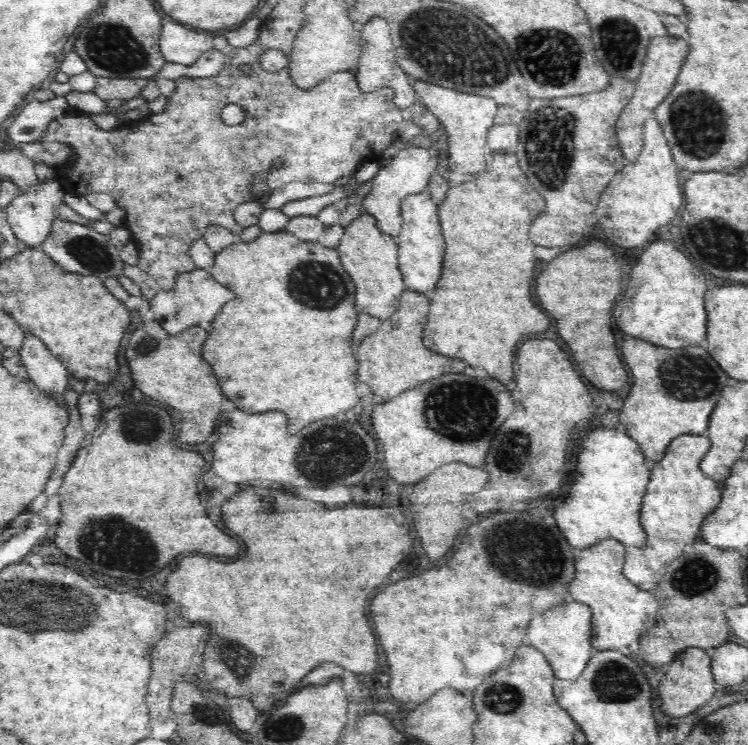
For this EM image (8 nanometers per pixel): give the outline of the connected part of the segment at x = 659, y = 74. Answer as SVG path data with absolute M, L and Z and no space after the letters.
M666 35L661 37L654 37L647 48L647 55L642 65L642 72L640 78L635 81L635 92L632 99L623 108L622 114L616 123L616 133L619 148L624 152L630 162L634 162L642 152L643 130L644 123L650 118L655 118L654 109L662 104L662 100L666 99L672 89L675 87L676 78L680 73L680 68L684 64L684 58L688 54L688 44L686 40L674 35Z

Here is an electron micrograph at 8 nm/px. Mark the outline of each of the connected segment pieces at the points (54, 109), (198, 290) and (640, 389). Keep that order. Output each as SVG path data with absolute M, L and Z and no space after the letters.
M54 98L46 102L30 99L9 126L7 135L18 143L40 143L48 132L52 120L67 114L71 107L65 98Z
M195 268L190 272L178 275L170 290L161 288L150 301L149 314L150 317L162 324L166 332L178 334L192 326L201 324L208 326L220 312L222 304L226 304L232 298L235 298L234 292L230 292L230 289L214 280L209 270Z
M624 336L620 350L622 350L624 362L628 364L628 368L632 372L632 380L634 380L630 394L623 402L624 408L620 414L620 422L626 426L628 436L636 440L647 459L656 462L662 460L670 443L679 436L706 434L710 415L722 396L722 390L728 386L729 378L704 348L700 348L700 346L664 348L648 344L634 336Z

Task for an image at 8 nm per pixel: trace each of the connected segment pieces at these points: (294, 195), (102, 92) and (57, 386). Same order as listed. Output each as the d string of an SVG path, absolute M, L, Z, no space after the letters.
M289 182L284 186L271 190L270 199L264 204L263 209L281 210L286 204L294 200L304 200L328 194L336 186L321 182Z
M100 76L94 92L105 102L108 100L124 100L125 102L140 95L146 86L144 78L107 78Z
M24 332L24 343L18 352L29 378L43 393L47 396L50 393L65 394L69 376L67 368L50 354L46 344L38 336Z

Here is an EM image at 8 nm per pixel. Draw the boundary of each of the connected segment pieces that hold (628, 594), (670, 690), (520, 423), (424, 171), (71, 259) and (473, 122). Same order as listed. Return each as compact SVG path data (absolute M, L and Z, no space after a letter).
M616 539L601 540L586 549L573 548L576 556L576 578L570 584L574 601L587 604L592 612L591 635L593 648L600 651L622 650L638 642L656 624L658 600L628 581L623 572L628 548Z
M688 647L676 660L670 663L668 674L660 684L660 708L672 718L682 718L704 706L714 696L714 676L710 670L710 656L700 647Z
M528 340L518 350L518 374L516 374L516 390L514 394L514 416L500 426L500 432L492 440L492 448L486 458L486 470L490 472L488 488L474 494L468 504L476 512L484 510L510 510L512 502L538 500L538 496L546 496L546 492L554 492L554 488L562 486L566 480L566 448L570 442L570 432L576 424L588 420L594 414L592 396L582 384L578 372L572 368L568 354L560 350L554 340Z
M411 147L396 152L392 159L381 164L378 174L373 178L370 192L363 198L361 206L376 220L378 228L387 235L397 237L401 233L403 216L401 203L407 196L426 190L431 176L436 173L438 166L438 150L436 148Z
M56 218L50 234L39 247L68 272L93 274L99 276L103 281L108 276L119 277L123 274L125 263L120 257L120 251L109 241L109 235L102 234L88 225L78 225L74 221Z
M413 81L415 94L441 122L446 130L449 142L449 168L464 174L478 175L487 167L488 159L484 155L486 135L494 124L494 116L498 110L498 104L486 96L465 94L452 88L442 88L436 84L426 84L422 81Z

